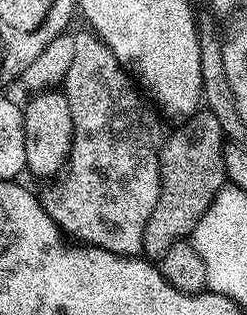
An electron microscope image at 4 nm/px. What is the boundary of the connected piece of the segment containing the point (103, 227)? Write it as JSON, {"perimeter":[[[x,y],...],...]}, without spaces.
{"perimeter":[[[90,29],[82,30],[83,31],[76,30],[74,32],[73,61],[69,65],[69,73],[65,76],[61,84],[63,96],[69,101],[69,113],[73,117],[73,141],[71,142],[71,151],[67,154],[65,166],[48,182],[51,184],[44,189],[43,195],[41,193],[41,204],[44,211],[47,212],[47,216],[55,222],[56,227],[59,228],[64,236],[70,237],[70,235],[72,235],[73,238],[80,239],[80,241],[75,241],[91,249],[108,251],[113,255],[135,257],[143,250],[145,225],[149,225],[149,217],[153,217],[153,209],[157,205],[157,197],[159,196],[159,190],[163,184],[161,164],[159,164],[159,149],[163,145],[165,130],[163,131],[162,125],[159,124],[160,116],[153,110],[152,104],[141,94],[140,88],[133,82],[132,76],[119,64],[117,57],[113,57],[111,50],[99,40],[98,35],[96,35],[94,31]]]}

